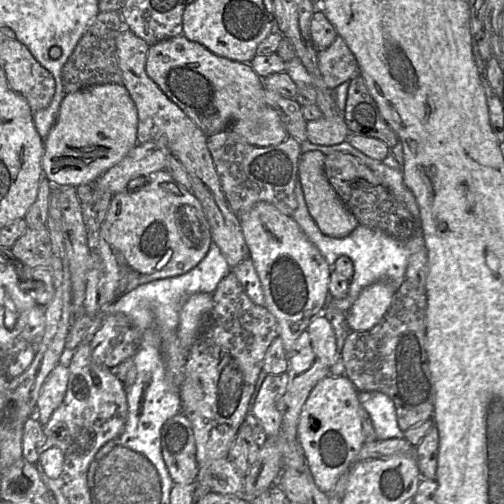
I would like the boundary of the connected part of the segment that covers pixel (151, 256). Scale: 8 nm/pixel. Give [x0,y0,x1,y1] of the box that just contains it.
[93,169,211,308]

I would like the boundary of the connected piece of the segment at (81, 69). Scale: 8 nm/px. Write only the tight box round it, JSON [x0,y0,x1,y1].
[61,11,125,94]

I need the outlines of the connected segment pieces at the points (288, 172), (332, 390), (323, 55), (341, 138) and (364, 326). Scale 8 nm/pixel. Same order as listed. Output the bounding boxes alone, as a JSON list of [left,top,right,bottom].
[[207,129,302,216],[297,374,364,494],[317,35,359,90],[306,115,350,146],[346,281,399,331]]

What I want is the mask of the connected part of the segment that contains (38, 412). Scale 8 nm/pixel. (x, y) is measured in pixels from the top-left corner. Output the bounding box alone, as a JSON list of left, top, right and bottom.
[35,359,69,425]

